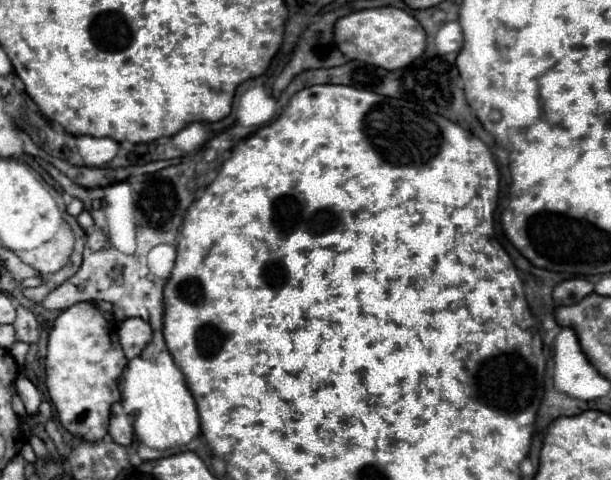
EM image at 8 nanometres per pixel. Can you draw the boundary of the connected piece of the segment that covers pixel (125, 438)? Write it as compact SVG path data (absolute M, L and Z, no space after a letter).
M114 403L114 409L112 409L112 417L110 417L110 439L118 445L124 445L128 447L132 443L132 437L134 437L134 429L130 425L130 419L128 415L124 413L122 405L120 403Z

